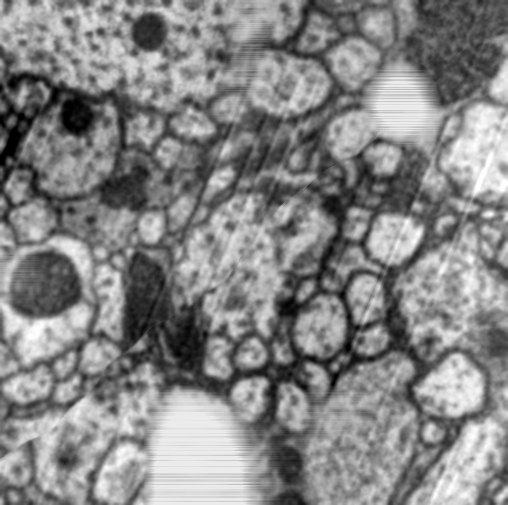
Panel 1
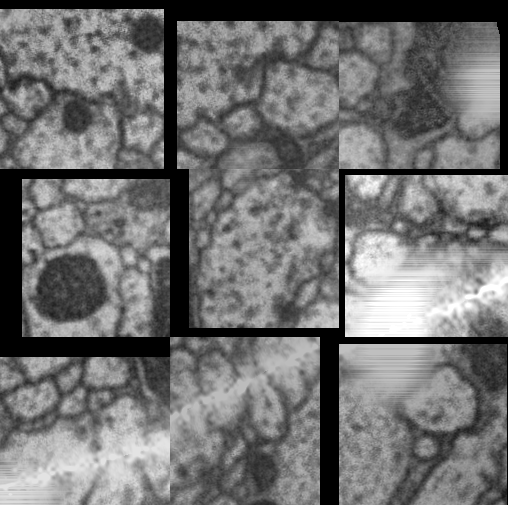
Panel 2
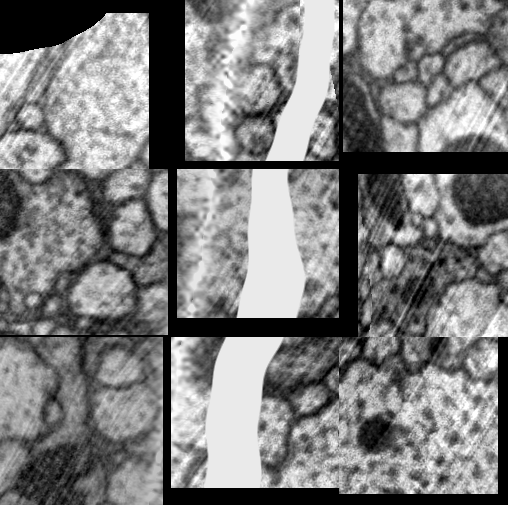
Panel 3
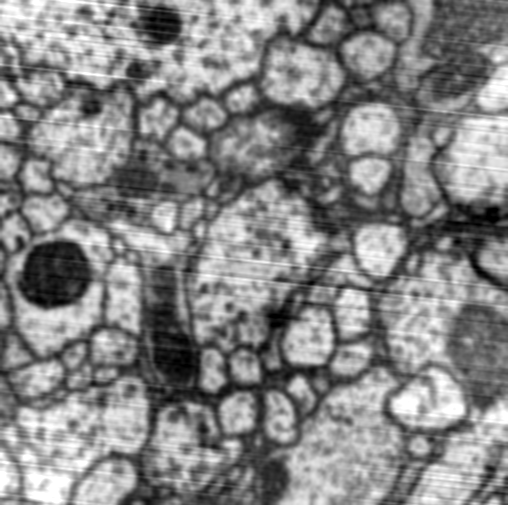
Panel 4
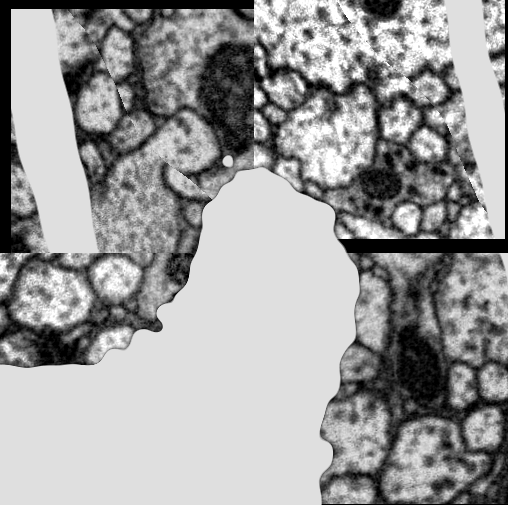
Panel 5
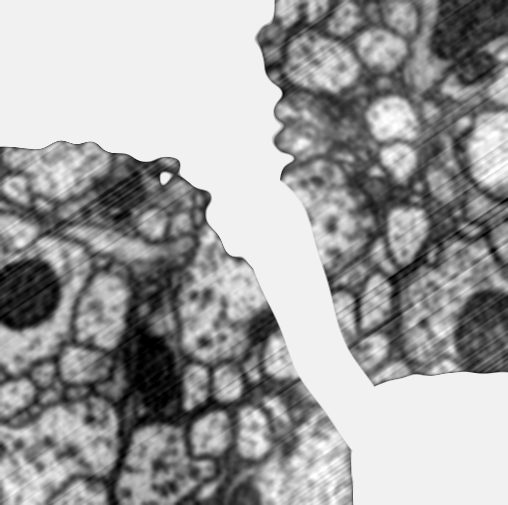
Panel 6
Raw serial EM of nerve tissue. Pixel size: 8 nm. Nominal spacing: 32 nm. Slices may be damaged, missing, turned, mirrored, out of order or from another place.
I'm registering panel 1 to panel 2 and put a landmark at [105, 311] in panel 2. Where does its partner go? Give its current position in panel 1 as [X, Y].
[78, 308]

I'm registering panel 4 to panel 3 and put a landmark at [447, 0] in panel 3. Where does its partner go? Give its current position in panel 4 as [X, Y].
[55, 442]

